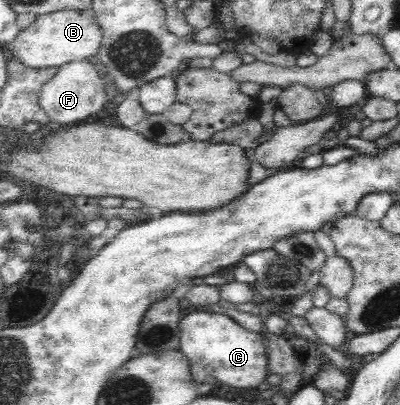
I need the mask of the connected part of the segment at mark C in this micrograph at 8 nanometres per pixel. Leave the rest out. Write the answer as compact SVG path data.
M205 309L191 312L180 320L179 336L178 348L189 363L203 365L208 374L224 385L250 389L264 383L269 376L269 355L263 333L244 329L226 314L210 313Z

